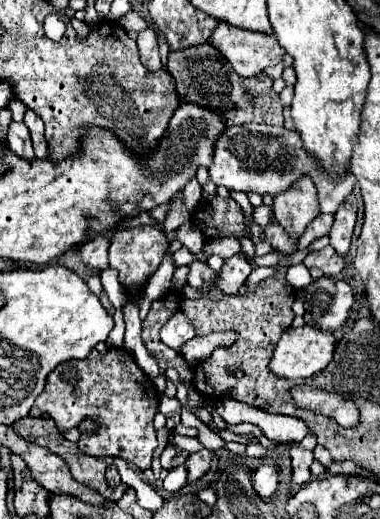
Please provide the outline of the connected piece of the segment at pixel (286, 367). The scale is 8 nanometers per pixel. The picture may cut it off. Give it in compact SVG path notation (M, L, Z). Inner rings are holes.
M309 324L303 328L287 328L275 348L269 370L287 380L321 372L333 358L335 336L319 332L321 330L311 330Z

